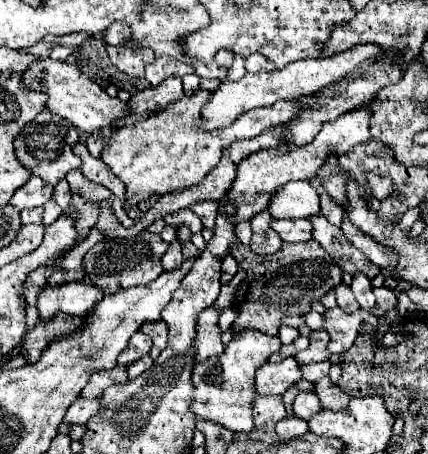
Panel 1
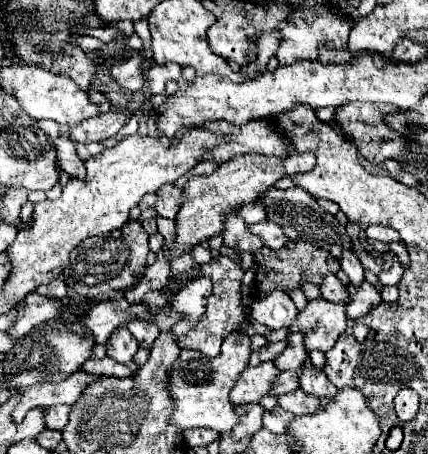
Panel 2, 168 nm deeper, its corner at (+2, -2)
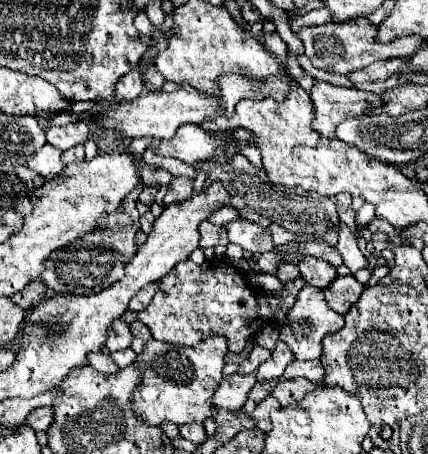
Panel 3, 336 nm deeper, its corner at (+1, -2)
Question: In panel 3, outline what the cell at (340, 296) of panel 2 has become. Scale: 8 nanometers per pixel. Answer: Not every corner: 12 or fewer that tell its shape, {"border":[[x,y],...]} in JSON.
{"border":[[303,258],[299,272],[307,284],[329,288],[337,278],[331,264]]}

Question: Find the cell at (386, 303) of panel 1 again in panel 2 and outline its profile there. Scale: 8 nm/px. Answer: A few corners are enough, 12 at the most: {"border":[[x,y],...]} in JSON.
{"border":[[368,282],[348,284],[348,318],[360,318],[382,302]]}

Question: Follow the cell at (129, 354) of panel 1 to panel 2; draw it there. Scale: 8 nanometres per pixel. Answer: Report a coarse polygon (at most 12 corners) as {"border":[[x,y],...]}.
{"border":[[118,328],[106,342],[108,356],[120,364],[138,350],[128,328]]}

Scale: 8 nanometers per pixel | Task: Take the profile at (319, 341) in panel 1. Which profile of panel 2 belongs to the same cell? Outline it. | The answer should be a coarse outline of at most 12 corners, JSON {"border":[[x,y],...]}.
{"border":[[300,332],[288,334],[286,348],[274,358],[278,370],[298,370],[306,360]]}

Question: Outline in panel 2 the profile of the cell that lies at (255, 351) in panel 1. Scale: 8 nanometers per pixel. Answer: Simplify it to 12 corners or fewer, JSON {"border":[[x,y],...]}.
{"border":[[232,332],[218,358],[180,350],[170,368],[180,430],[228,432],[228,396],[250,358],[250,336]]}

